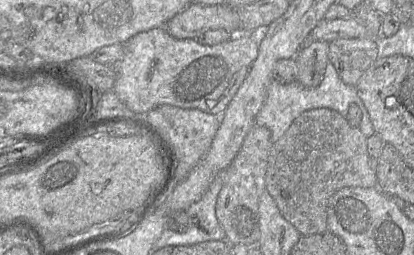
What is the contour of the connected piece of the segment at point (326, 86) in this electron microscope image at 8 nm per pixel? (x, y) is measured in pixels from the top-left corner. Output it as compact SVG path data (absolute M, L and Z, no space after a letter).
M329 62L322 82L315 88L306 88L297 81L289 84L280 84L277 81L272 80L267 89L266 100L255 118L255 125L269 129L272 142L274 143L284 135L292 122L303 112L317 108L328 108L338 112L346 118L351 104L356 104L362 113L362 119L358 127L359 130L367 138L374 135L375 130L368 111L359 98L356 88L345 84L341 80L335 67Z

